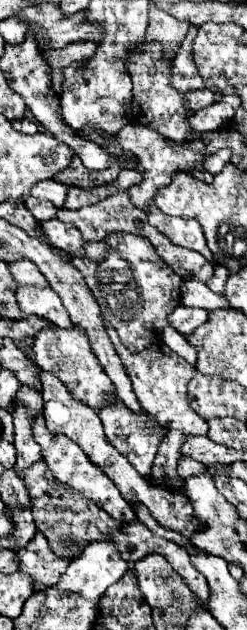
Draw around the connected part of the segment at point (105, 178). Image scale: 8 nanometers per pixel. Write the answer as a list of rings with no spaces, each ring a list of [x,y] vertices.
[[[72,157],[70,165],[64,171],[60,171],[54,179],[64,183],[64,185],[70,185],[70,187],[92,189],[92,187],[112,183],[122,169],[124,169],[124,159],[120,159],[120,163],[116,163],[116,167],[108,167],[104,171],[88,171],[86,167],[82,167],[78,163],[78,157]]]

